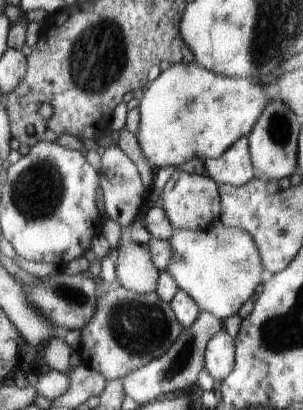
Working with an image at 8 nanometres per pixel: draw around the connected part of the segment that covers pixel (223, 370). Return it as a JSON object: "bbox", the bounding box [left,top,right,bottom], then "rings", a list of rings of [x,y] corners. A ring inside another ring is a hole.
{"bbox":[204,329,235,381],"rings":[[[222,329],[206,345],[204,368],[215,381],[223,381],[235,365],[235,341]]]}

